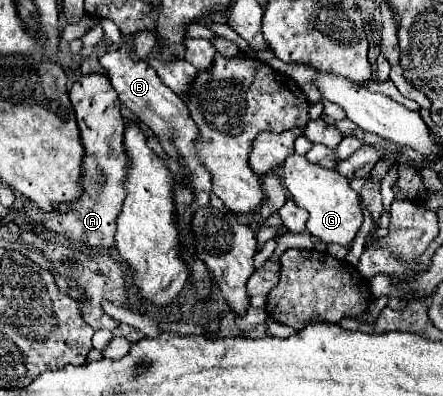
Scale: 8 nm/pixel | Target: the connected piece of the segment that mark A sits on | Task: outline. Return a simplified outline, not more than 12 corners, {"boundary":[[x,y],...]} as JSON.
{"boundary":[[81,75],[69,99],[85,147],[83,195],[33,225],[111,247],[125,199],[125,121],[109,79]]}

